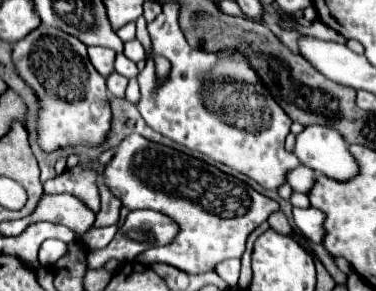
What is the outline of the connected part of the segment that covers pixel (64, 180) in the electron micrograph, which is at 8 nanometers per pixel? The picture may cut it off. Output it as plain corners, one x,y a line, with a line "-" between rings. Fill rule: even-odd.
73,167
67,169
63,175
49,179
43,183
47,195
57,195
57,193
69,193
81,199
91,211
99,211
99,191
97,191
97,173
89,171
85,167

